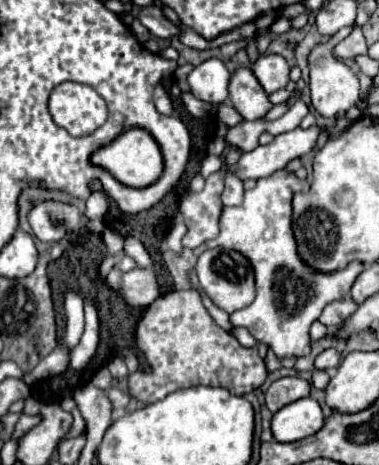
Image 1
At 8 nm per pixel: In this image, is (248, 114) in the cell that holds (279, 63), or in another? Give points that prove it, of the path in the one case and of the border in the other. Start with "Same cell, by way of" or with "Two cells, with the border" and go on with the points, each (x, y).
Two cells, with the border (249, 67), (253, 71), (255, 78), (257, 78), (257, 80), (261, 83), (262, 89), (265, 90), (267, 94), (270, 95)

